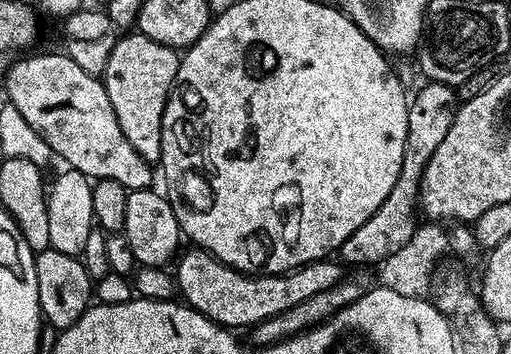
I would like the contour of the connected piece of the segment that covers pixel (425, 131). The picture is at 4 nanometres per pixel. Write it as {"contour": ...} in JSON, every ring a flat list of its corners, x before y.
{"contour":[[431,81,425,82,423,85,425,87,417,95,413,94,411,96,408,105,406,149,402,153,402,169,400,170,398,181,394,181,394,189,390,189,390,197,386,197,386,201,382,201,382,205,378,205,378,213,374,213,374,217,370,217,370,221,366,221,366,225,361,225,359,229,354,229,354,233,350,233,350,237,346,237,346,241,342,241,338,252,338,259,341,264,349,265,348,263,353,263,353,268,356,269,372,269,372,266,375,268,377,265,384,263,392,253,402,249,415,235,418,226,416,211,418,215,420,182,424,176,426,165,430,165,430,157,434,157,438,145,442,145,446,132,450,130,450,125,454,125,454,117,458,106,457,88,455,86]]}

